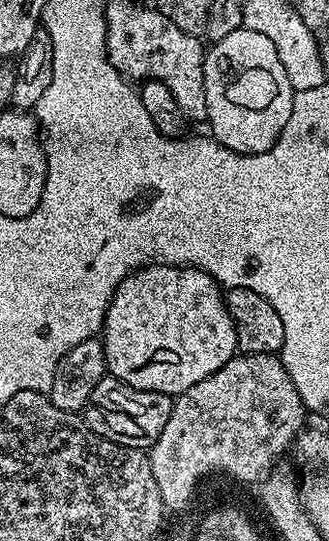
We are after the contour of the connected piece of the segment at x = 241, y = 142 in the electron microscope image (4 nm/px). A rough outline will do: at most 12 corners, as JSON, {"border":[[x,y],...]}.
{"border":[[243,26],[205,52],[205,122],[238,155],[272,149],[295,93]]}

